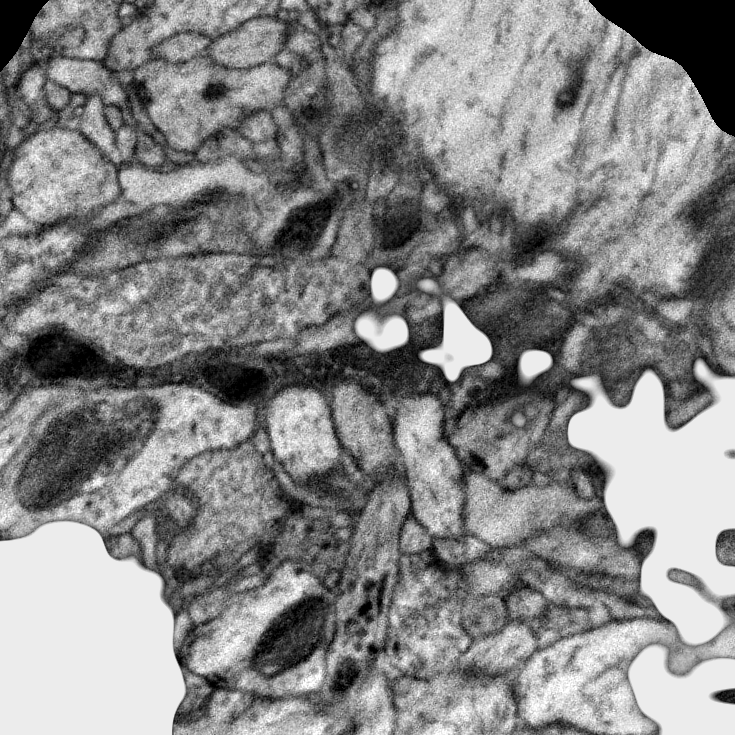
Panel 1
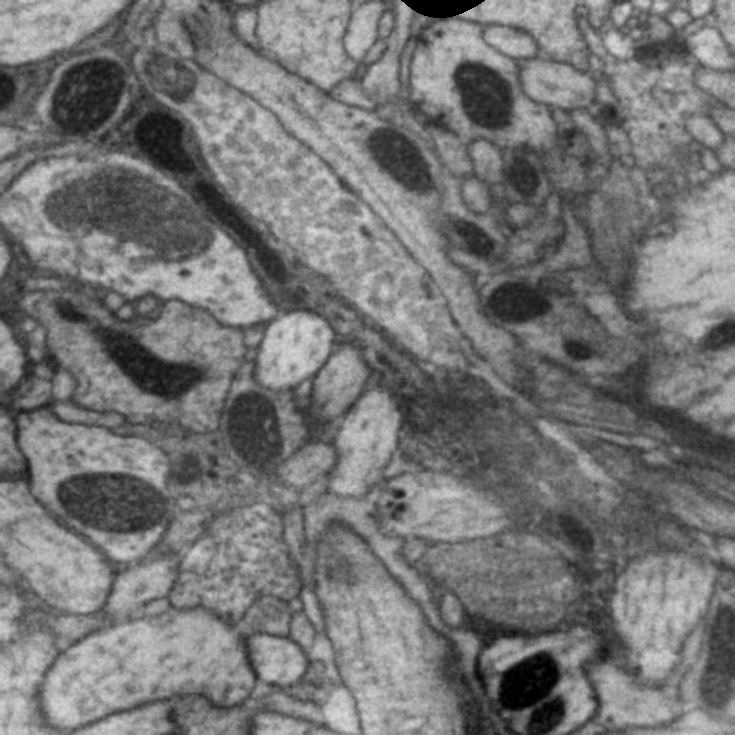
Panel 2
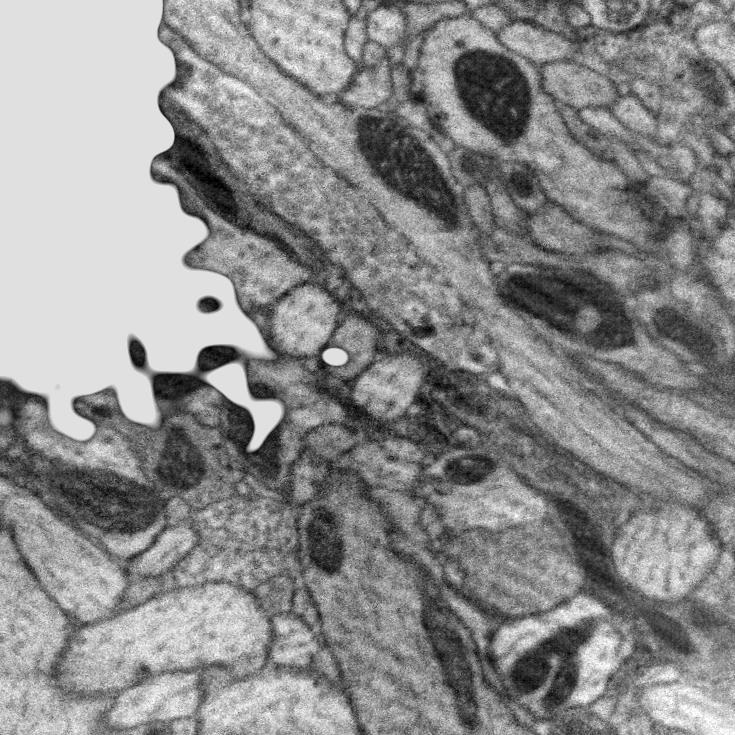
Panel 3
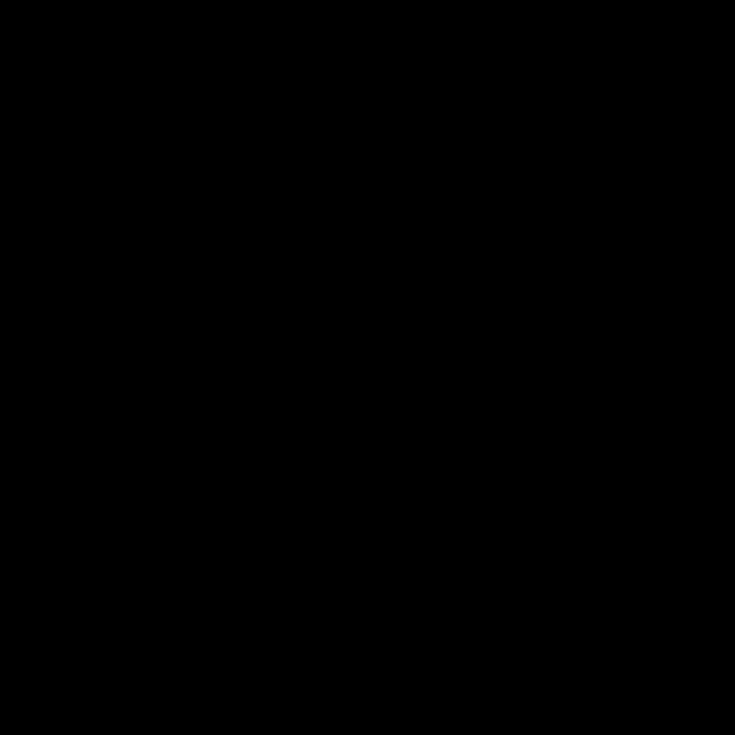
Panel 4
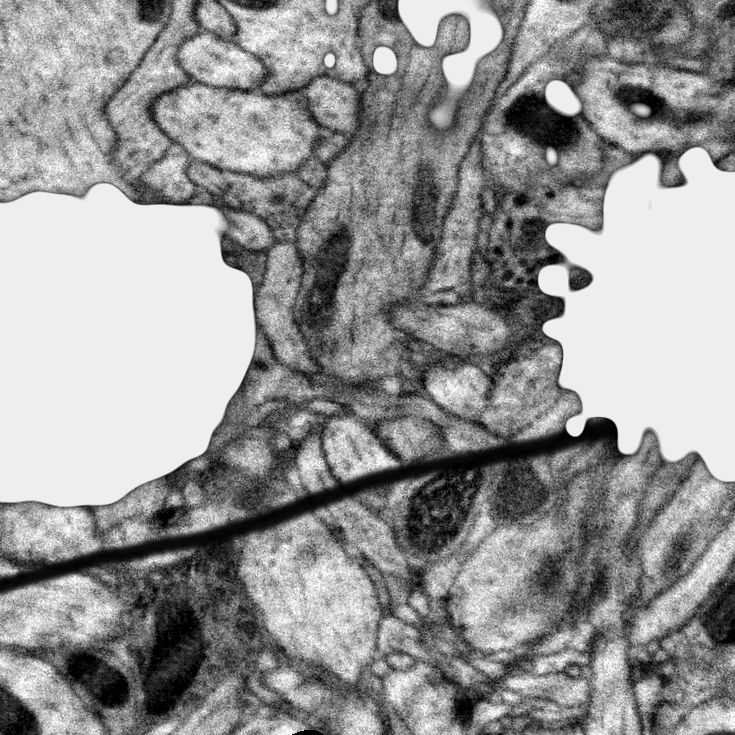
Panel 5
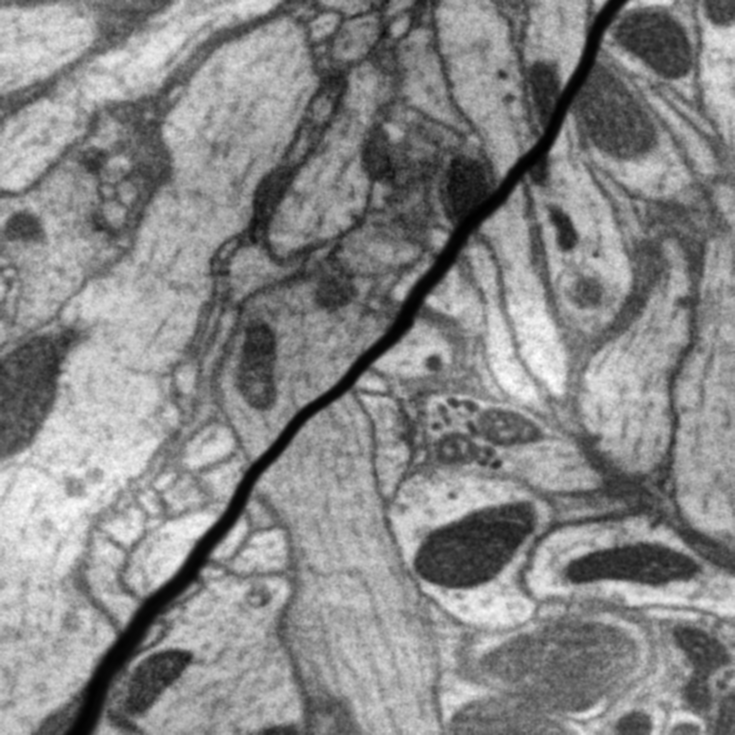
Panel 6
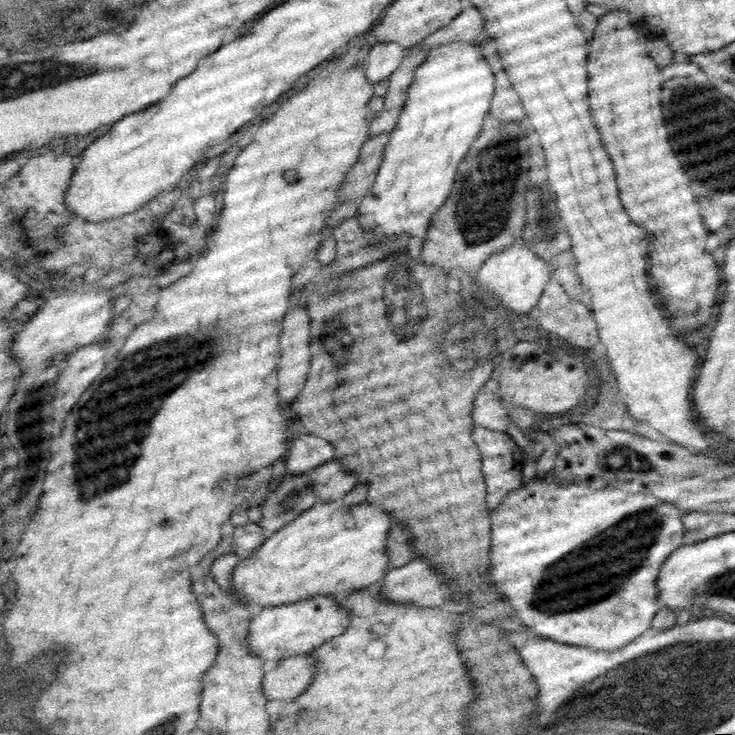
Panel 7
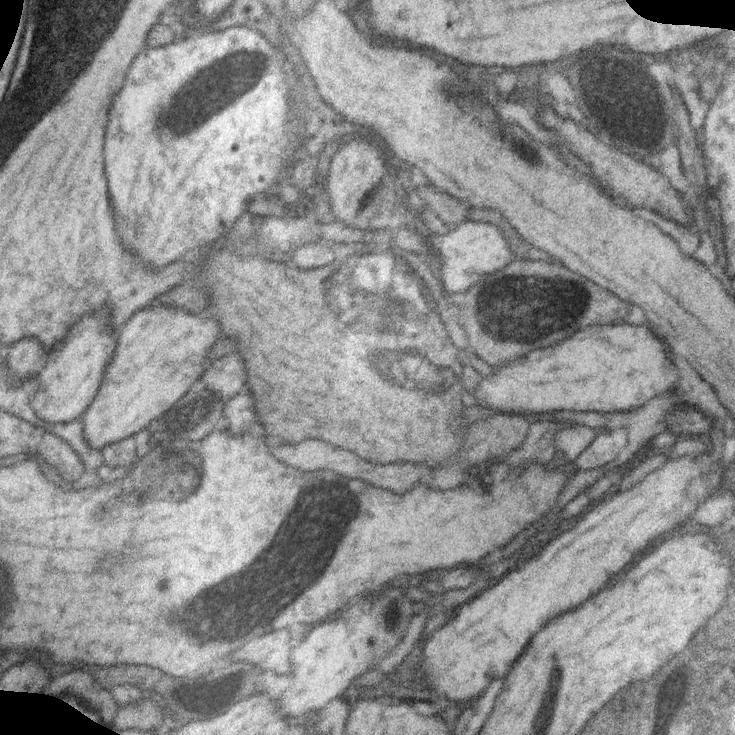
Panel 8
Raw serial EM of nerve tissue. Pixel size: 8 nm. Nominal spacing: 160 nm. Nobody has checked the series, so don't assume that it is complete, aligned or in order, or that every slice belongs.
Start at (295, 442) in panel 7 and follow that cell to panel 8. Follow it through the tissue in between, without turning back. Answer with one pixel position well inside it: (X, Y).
(238, 410)

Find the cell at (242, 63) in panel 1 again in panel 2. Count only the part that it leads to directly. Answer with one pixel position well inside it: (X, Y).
(557, 83)

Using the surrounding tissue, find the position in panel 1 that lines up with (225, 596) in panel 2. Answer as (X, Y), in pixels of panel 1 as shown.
(435, 621)

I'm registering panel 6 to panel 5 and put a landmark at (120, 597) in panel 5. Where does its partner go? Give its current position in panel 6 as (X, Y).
(59, 66)

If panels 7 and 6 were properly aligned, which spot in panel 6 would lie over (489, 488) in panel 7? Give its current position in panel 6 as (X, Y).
(380, 453)

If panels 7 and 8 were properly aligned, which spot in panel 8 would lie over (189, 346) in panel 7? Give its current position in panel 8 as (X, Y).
(297, 561)

